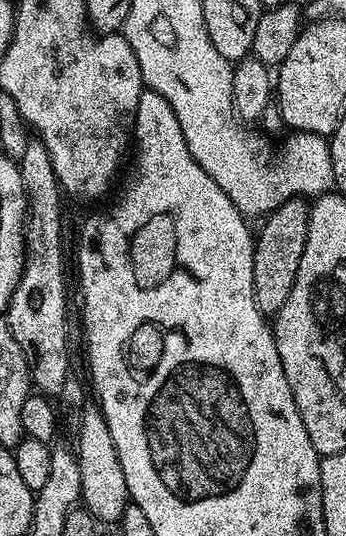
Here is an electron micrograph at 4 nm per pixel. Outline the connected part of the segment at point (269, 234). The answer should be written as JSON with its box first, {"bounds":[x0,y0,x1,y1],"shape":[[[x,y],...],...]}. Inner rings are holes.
{"bounds":[253,198,309,318],"shape":[[[303,198],[289,200],[262,223],[263,229],[255,236],[253,294],[263,315],[271,318],[285,306],[285,302],[289,302],[289,290],[293,290],[293,282],[297,282],[297,266],[301,266],[301,254],[309,232],[308,201]]]}

